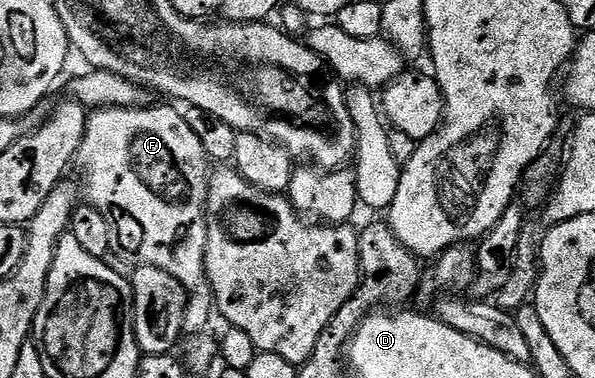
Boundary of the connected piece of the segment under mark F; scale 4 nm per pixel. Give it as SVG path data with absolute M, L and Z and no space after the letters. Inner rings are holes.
M156 104L154 107L136 107L134 109L96 109L87 118L87 126L85 127L85 139L79 148L77 165L83 168L83 193L86 204L92 205L97 211L101 211L101 215L105 215L105 219L111 225L113 241L123 252L123 257L127 261L132 261L132 266L152 265L161 271L165 271L169 275L173 275L181 282L184 291L187 293L187 310L183 316L183 327L188 334L202 334L207 324L211 321L211 313L213 317L213 298L211 296L211 284L207 278L207 268L205 267L205 247L207 246L207 182L209 180L209 158L205 147L201 147L201 139L197 139L197 135L193 135L193 127L189 127L189 123L185 123L182 112L177 108L166 109L165 106Z

